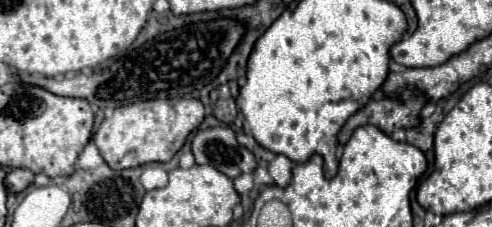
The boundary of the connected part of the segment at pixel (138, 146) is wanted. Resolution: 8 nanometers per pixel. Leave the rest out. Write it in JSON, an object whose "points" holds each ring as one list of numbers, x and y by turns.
{"points":[[198,99,180,101,138,101,128,107,118,107,104,119,94,135,100,155,112,169,130,169,146,163,168,163,174,153,186,143,188,135,204,121,206,111]]}

